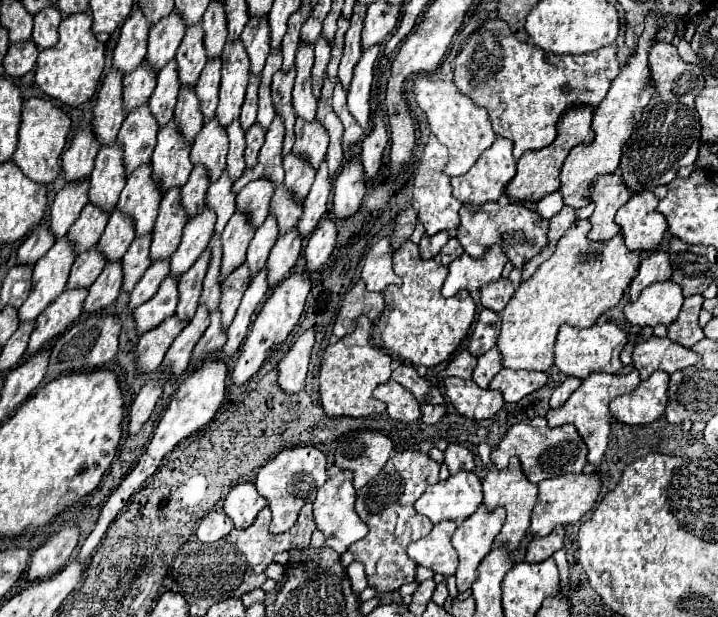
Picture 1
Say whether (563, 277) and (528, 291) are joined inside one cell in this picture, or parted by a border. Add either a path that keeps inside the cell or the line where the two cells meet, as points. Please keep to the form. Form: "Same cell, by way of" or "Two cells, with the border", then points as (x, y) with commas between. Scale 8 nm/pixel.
Same cell, by way of (532, 286)

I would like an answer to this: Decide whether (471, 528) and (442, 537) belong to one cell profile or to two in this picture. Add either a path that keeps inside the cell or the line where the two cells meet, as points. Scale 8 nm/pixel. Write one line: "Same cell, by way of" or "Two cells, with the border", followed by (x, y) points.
Two cells, with the border (455, 575), (456, 569), (458, 569), (459, 557), (458, 552), (454, 547), (452, 537), (456, 532), (457, 526)

